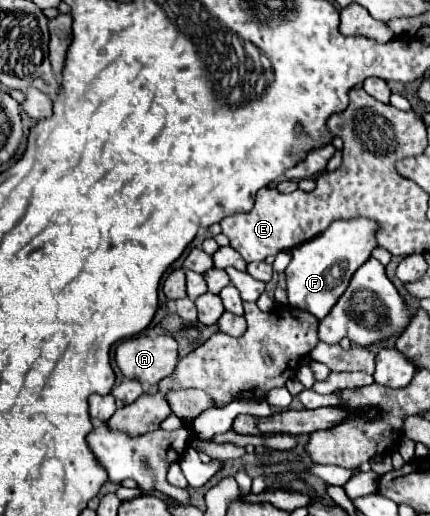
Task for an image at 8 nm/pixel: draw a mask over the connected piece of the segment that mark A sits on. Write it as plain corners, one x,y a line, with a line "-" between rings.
136,336
116,346
116,364
120,372
138,380
146,388
156,386
162,378
168,378
178,362
178,344
172,336

